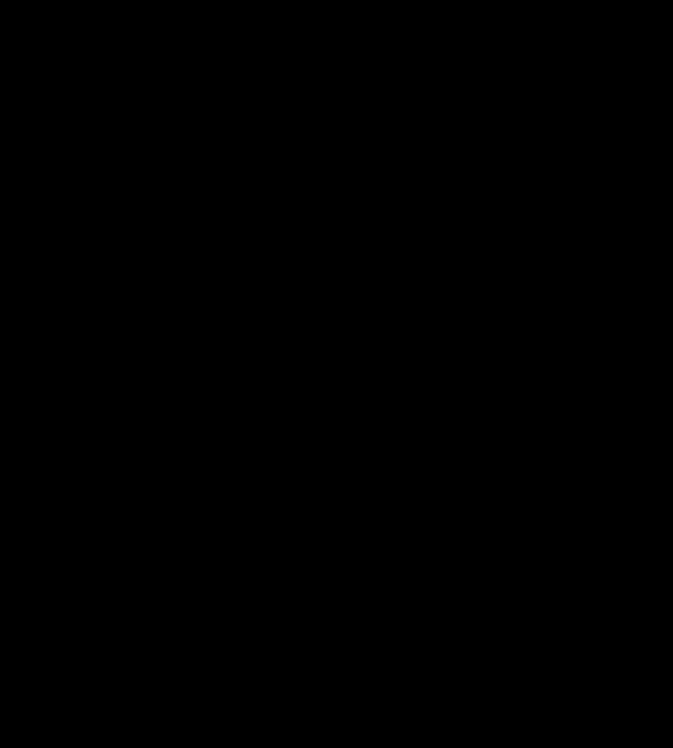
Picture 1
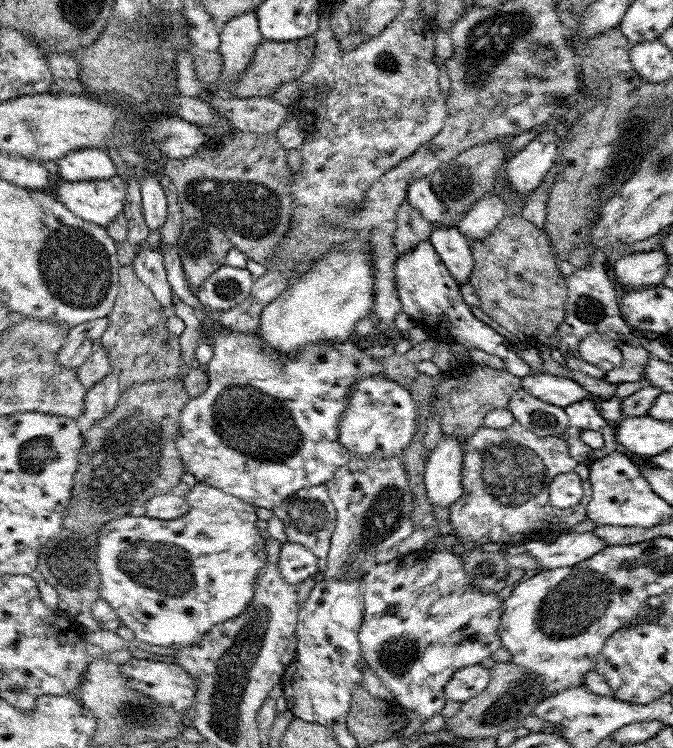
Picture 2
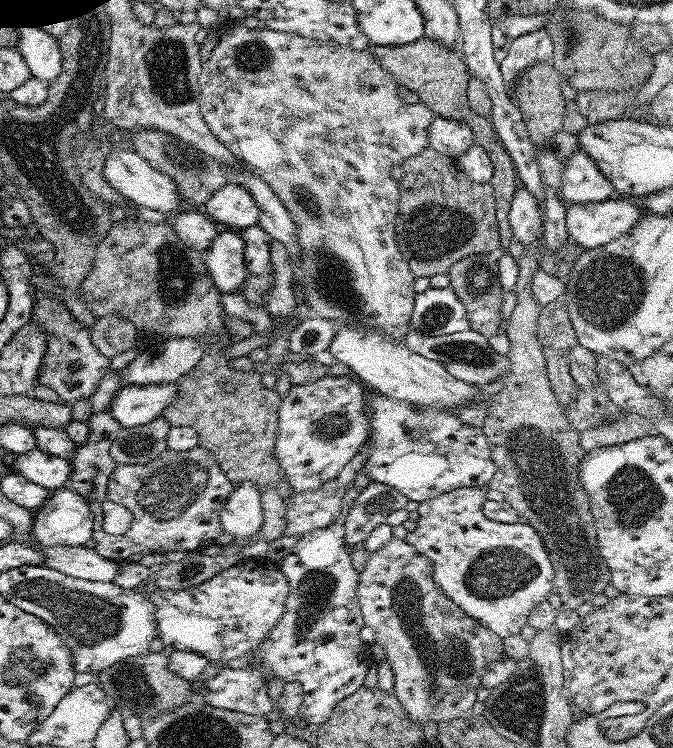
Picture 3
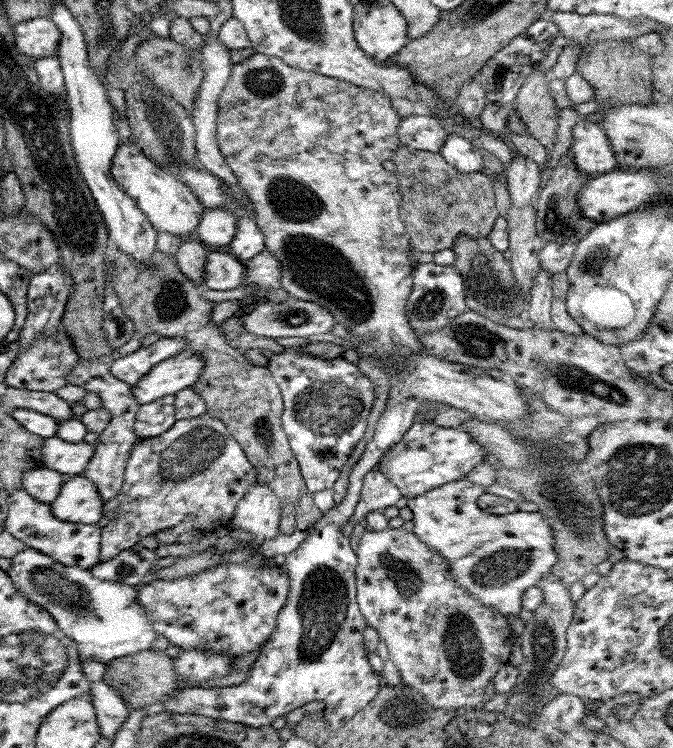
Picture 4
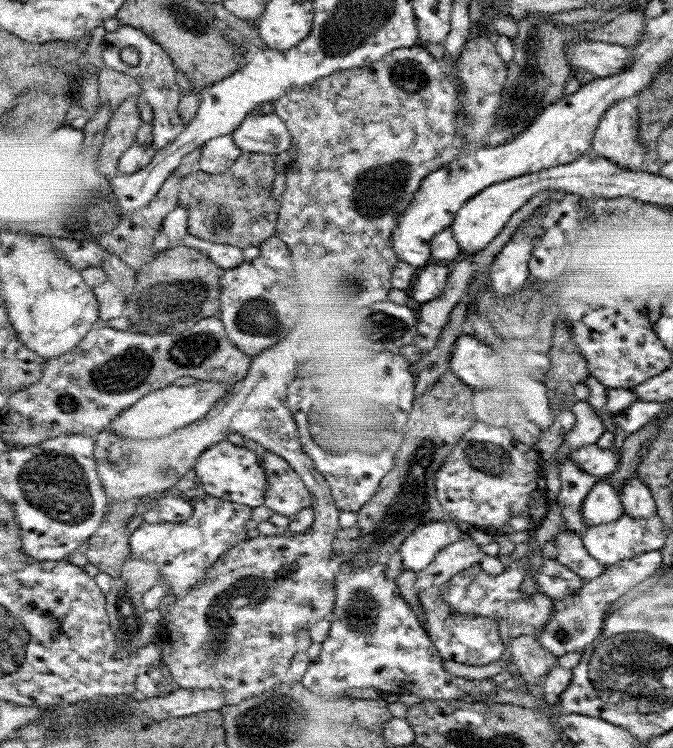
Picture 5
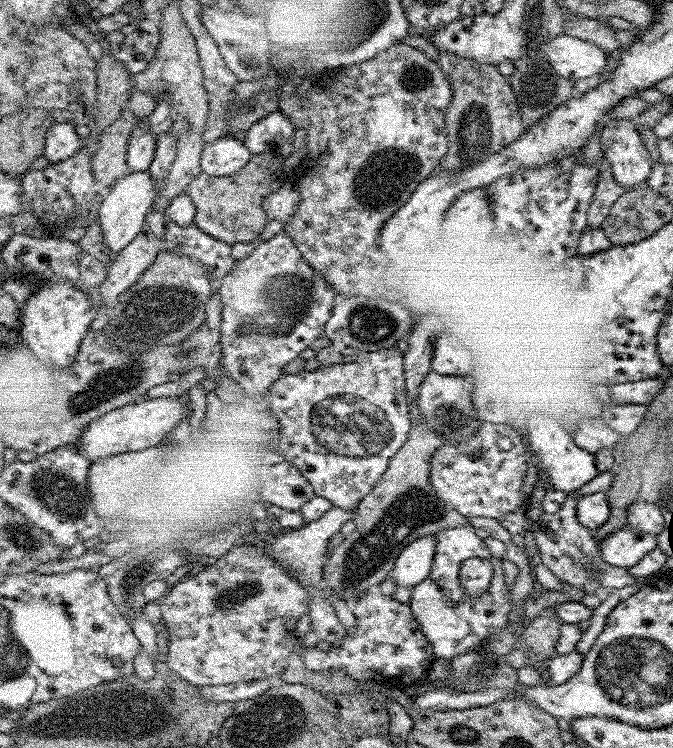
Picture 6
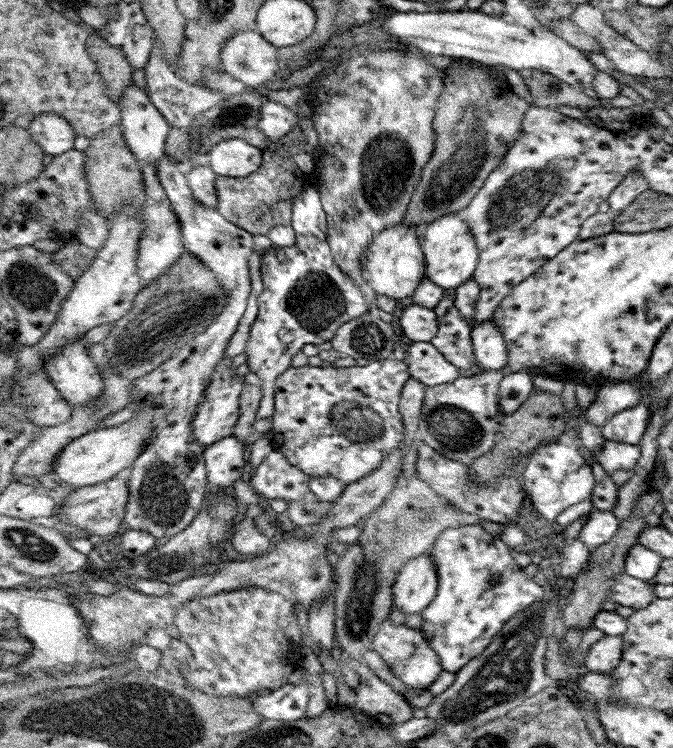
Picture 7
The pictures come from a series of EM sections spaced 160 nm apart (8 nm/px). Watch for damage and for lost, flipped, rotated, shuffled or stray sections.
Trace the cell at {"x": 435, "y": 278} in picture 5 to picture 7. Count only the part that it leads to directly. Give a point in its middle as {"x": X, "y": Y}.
{"x": 418, "y": 324}

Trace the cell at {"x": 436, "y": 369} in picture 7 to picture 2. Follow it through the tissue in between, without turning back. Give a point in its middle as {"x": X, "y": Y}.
{"x": 558, "y": 391}

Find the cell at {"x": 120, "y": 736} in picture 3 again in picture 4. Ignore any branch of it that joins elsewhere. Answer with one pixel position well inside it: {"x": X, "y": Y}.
{"x": 110, "y": 707}

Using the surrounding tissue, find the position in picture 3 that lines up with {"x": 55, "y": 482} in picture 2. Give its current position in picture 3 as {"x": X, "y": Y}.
{"x": 603, "y": 504}

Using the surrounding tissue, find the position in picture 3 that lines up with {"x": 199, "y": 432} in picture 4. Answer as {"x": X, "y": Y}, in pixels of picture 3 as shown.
{"x": 185, "y": 463}

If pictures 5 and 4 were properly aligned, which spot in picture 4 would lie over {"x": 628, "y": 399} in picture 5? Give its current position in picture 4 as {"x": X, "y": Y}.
{"x": 47, "y": 407}

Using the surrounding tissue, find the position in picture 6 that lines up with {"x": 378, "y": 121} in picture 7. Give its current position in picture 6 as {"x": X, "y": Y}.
{"x": 384, "y": 125}

